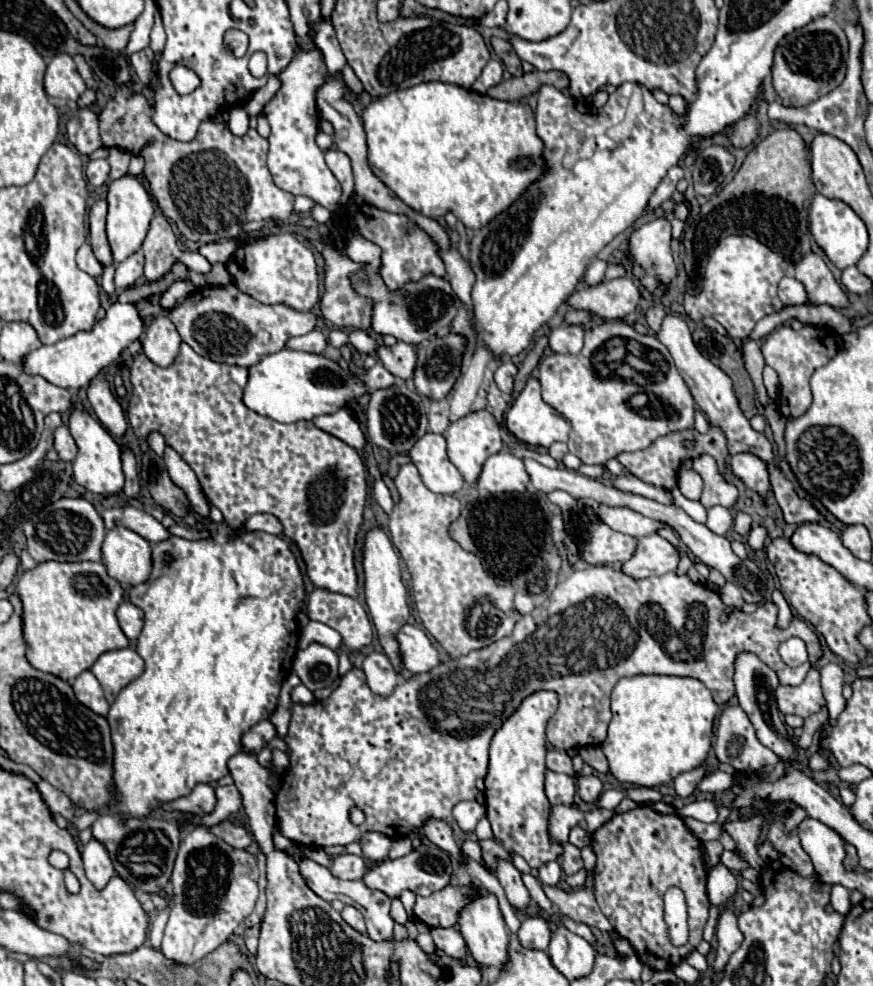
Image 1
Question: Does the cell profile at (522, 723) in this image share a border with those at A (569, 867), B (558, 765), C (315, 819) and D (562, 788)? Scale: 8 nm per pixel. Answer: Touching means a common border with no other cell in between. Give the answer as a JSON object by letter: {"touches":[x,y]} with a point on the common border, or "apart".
{"A":{"touches":[561,853]},"B":{"touches":[545,759]},"C":{"touches":[513,713]},"D":{"touches":[544,789]}}

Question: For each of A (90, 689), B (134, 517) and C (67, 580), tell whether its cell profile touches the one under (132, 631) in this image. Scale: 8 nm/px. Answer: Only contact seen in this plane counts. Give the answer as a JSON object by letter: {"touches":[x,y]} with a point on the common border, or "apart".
{"A":"apart","B":"apart","C":{"touches":[119,623]}}

